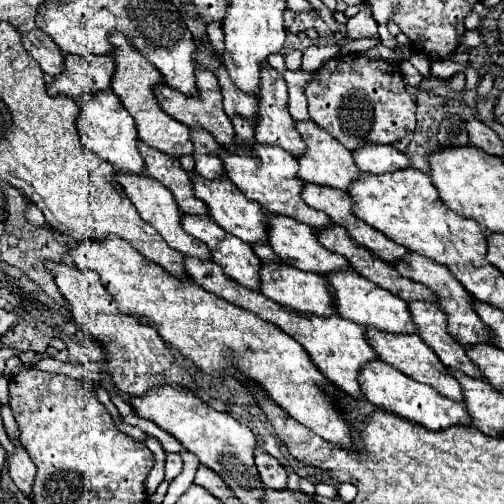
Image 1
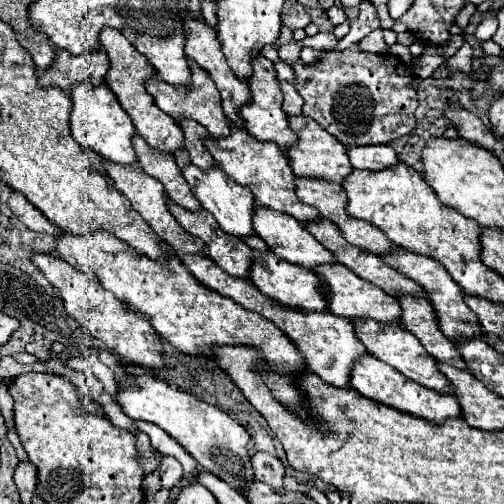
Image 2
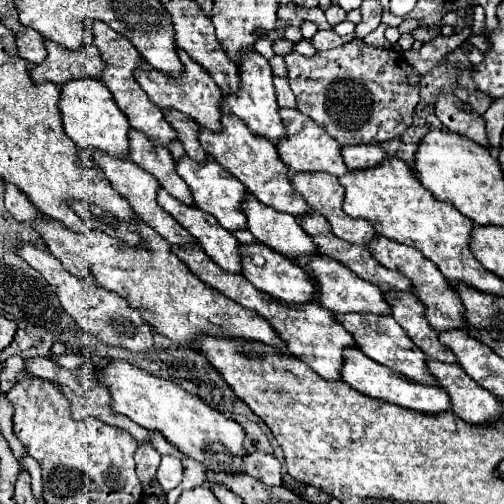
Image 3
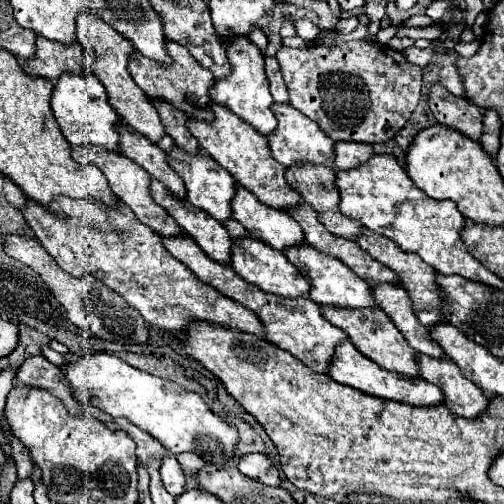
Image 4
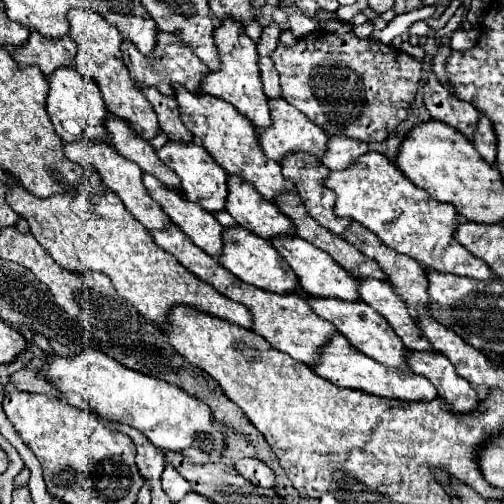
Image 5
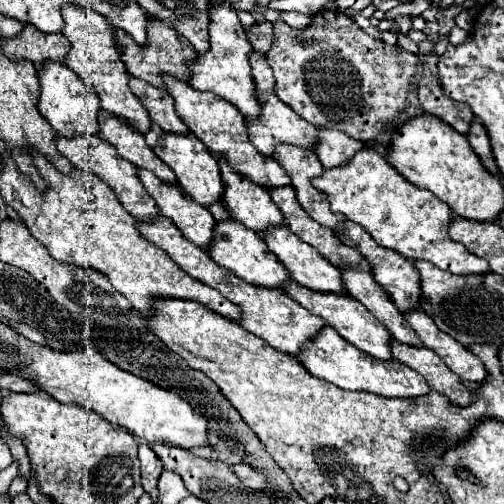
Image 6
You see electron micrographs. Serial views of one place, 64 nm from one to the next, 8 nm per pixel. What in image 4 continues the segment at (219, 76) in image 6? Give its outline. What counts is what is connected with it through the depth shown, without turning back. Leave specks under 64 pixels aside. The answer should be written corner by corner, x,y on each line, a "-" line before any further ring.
236,36
236,40
232,40
232,44
226,44
226,56
230,62
230,74
228,74
228,78
214,82
214,86
208,92
210,98
224,104
232,112
236,112
242,120
252,124
260,134
268,136
272,130
276,130
278,122
270,110
274,100
268,90
268,78
264,72
264,56
256,48
256,44
252,44
248,40
248,36

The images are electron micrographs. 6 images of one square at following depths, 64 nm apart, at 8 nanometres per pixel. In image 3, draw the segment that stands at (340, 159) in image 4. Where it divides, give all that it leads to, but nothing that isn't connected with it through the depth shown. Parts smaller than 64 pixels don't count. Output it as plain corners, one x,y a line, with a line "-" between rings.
358,144
358,146
342,146
342,156
344,156
344,164
348,170
360,170
360,168
372,168
376,166
386,152
380,150
378,146
370,146
370,144

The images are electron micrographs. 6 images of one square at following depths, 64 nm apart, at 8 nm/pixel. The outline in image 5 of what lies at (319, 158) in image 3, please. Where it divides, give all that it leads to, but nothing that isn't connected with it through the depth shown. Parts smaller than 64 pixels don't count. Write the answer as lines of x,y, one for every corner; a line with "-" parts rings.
282,98
280,100
268,100
268,108
270,108
272,124
264,130
258,130
258,144
270,160
280,162
282,156
286,156
288,152
306,152
306,154
312,154
316,158
324,156
326,142
328,142
328,136
324,130
316,128
316,124
312,124
300,110
296,110
294,106
290,106

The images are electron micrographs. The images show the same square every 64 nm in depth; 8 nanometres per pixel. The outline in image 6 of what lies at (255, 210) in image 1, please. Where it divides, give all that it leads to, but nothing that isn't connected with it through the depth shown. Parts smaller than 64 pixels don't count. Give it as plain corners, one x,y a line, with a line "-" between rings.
164,132
164,136
158,138
154,152
162,162
166,162
174,170
178,184
182,186
184,192
190,194
192,200
196,200
204,206
210,206
212,202
218,202
222,198
224,188
222,188
222,180
220,180
218,160
208,152
208,148
194,134
174,136
172,132

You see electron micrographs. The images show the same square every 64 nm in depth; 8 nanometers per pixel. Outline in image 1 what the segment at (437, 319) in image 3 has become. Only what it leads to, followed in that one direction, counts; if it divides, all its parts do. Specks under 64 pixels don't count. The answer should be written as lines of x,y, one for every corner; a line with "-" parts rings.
412,252
406,254
406,256
402,256
402,258
398,260
398,264
394,264
394,268
396,268
402,276
424,284
426,288
430,288
430,290
436,294
438,306
444,310
444,314
446,314
446,318
448,318
448,330
450,330
450,334
452,334
462,346
468,348
468,346
480,344
480,342
492,344
492,342
490,342
490,340
492,340
490,330
486,328
486,324
478,318
478,314
476,314
474,308
472,308
472,296
468,296
468,292
464,292
462,284
452,276
452,272
448,272
448,268
444,268
444,266
440,266
440,264
436,264
436,262
432,262
432,260
428,260
426,256
412,254

